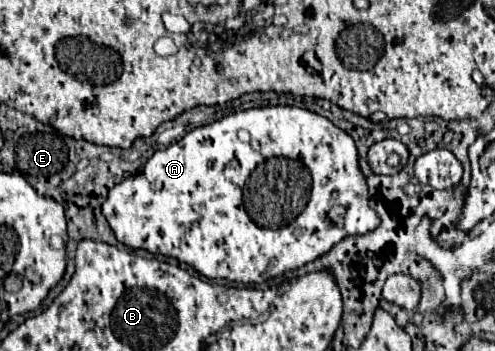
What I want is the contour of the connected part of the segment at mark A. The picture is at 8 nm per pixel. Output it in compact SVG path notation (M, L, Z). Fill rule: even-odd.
M277 105L277 107L257 107L257 109L231 113L223 119L217 119L209 125L203 125L203 127L197 127L197 129L189 131L181 141L169 145L167 149L155 151L155 155L145 163L141 173L127 177L125 181L117 183L109 191L109 197L103 203L103 215L109 221L117 241L121 241L123 245L127 245L131 249L147 249L151 253L161 253L165 257L175 257L175 259L187 263L189 267L197 269L201 275L205 275L209 279L229 279L229 281L243 281L243 283L263 283L265 279L271 279L271 277L283 275L287 271L293 271L293 269L321 257L323 253L327 253L343 237L373 231L381 223L377 213L369 207L367 181L365 181L365 175L361 173L361 167L359 167L359 153L357 153L353 137L347 135L343 129L335 127L329 119L325 119L325 117L313 113L313 111L299 109L299 107L281 107L281 105ZM335 205L347 205L343 227L339 227L329 217L329 211Z

